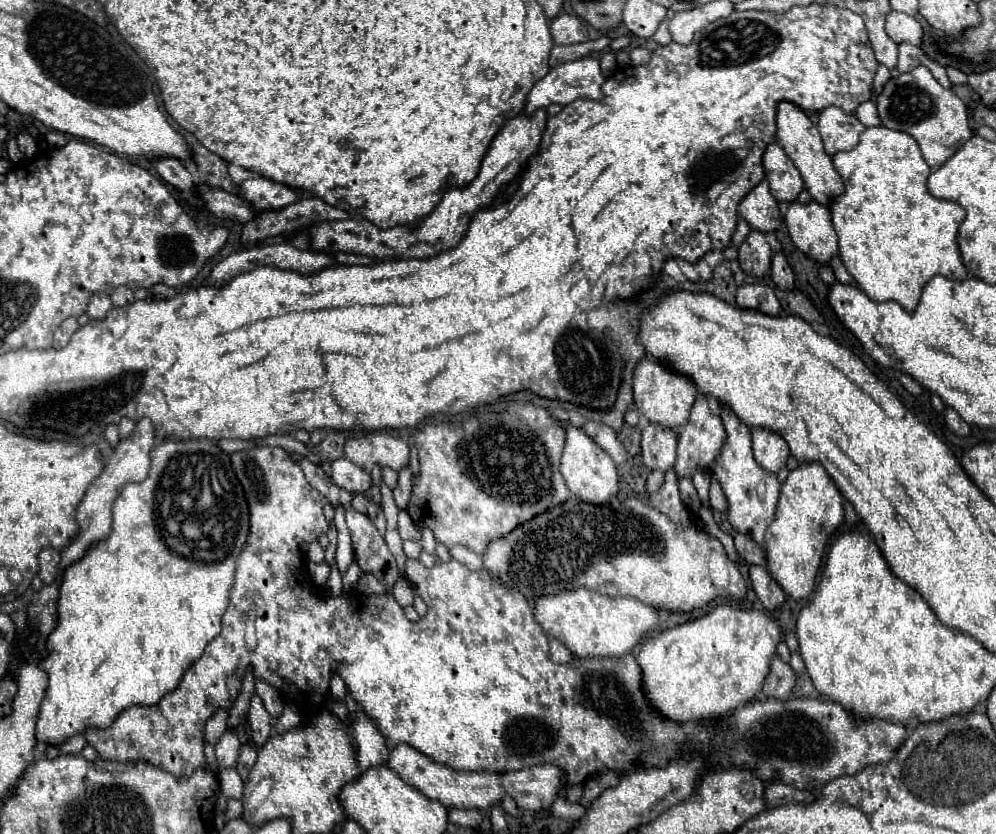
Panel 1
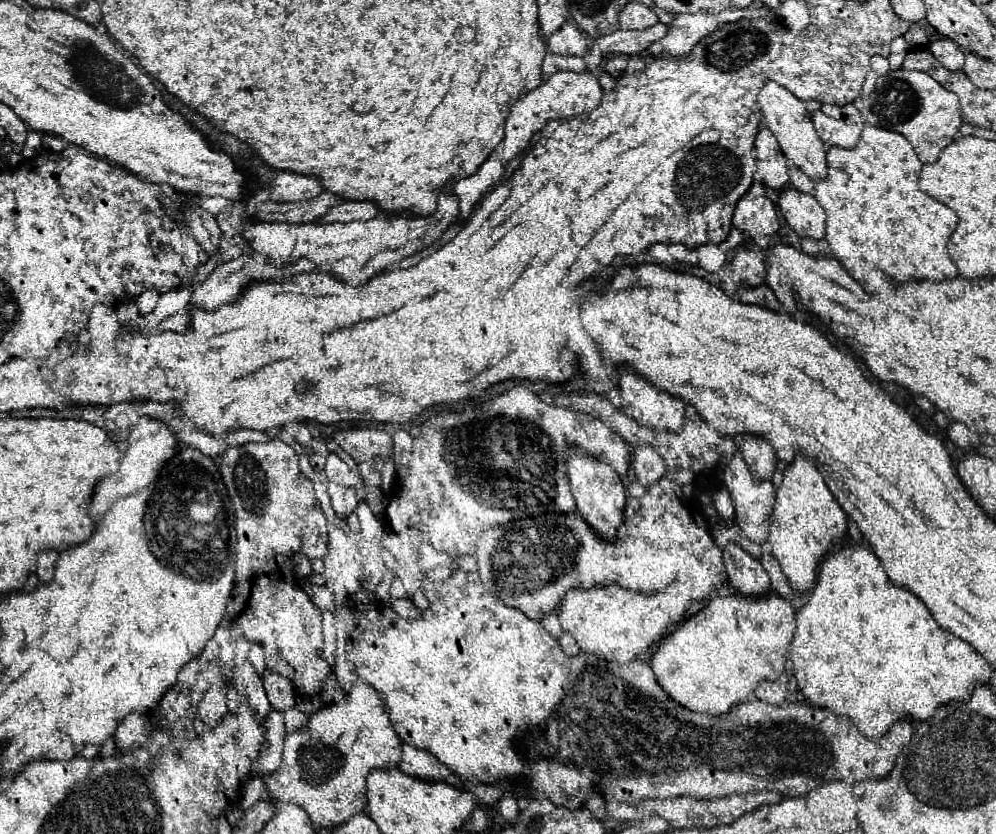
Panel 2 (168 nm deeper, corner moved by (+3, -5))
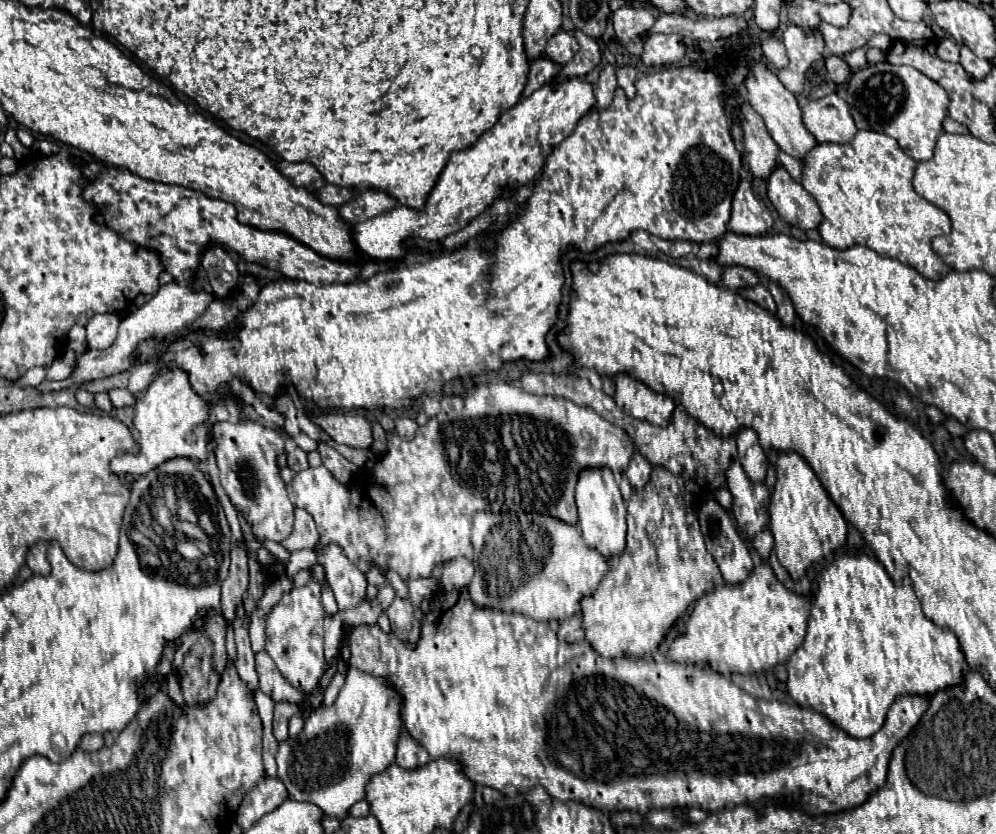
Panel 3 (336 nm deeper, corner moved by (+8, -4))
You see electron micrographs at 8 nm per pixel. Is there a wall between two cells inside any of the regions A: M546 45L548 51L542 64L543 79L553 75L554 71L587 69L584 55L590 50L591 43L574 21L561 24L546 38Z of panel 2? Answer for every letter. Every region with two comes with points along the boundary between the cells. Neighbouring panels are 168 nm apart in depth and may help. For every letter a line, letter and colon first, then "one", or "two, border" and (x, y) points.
A: two, border (548, 50), (554, 50), (557, 53), (577, 54), (583, 57)

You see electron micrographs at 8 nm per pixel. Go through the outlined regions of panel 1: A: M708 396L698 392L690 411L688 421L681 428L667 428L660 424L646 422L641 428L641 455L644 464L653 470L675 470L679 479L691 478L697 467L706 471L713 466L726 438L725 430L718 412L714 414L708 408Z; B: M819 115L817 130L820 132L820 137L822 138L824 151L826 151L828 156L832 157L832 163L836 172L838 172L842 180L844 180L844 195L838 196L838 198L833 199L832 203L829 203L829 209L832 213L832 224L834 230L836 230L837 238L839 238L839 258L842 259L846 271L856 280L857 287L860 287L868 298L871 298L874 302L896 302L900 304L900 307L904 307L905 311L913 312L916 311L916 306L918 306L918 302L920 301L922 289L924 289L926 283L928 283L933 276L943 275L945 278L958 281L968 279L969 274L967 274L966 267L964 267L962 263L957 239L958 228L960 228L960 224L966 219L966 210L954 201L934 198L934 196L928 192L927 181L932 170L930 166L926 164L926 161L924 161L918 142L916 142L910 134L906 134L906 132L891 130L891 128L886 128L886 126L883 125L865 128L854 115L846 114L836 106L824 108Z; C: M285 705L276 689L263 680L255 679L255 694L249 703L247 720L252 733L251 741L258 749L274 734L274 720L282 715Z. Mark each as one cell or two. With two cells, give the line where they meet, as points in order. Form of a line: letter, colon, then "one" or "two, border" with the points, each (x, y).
A: two, border (677, 429), (677, 450), (673, 468)
B: two, border (865, 128), (853, 148), (838, 151), (832, 157)
C: two, border (255, 692), (263, 708), (273, 720)

